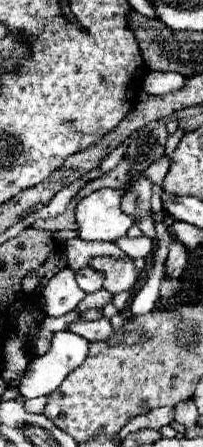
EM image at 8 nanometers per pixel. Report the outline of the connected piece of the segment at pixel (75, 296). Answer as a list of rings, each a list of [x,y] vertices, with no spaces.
[[[71,268],[57,272],[41,292],[41,300],[51,300],[51,316],[63,316],[71,312],[83,300],[83,296],[85,292],[77,286],[75,272]]]

